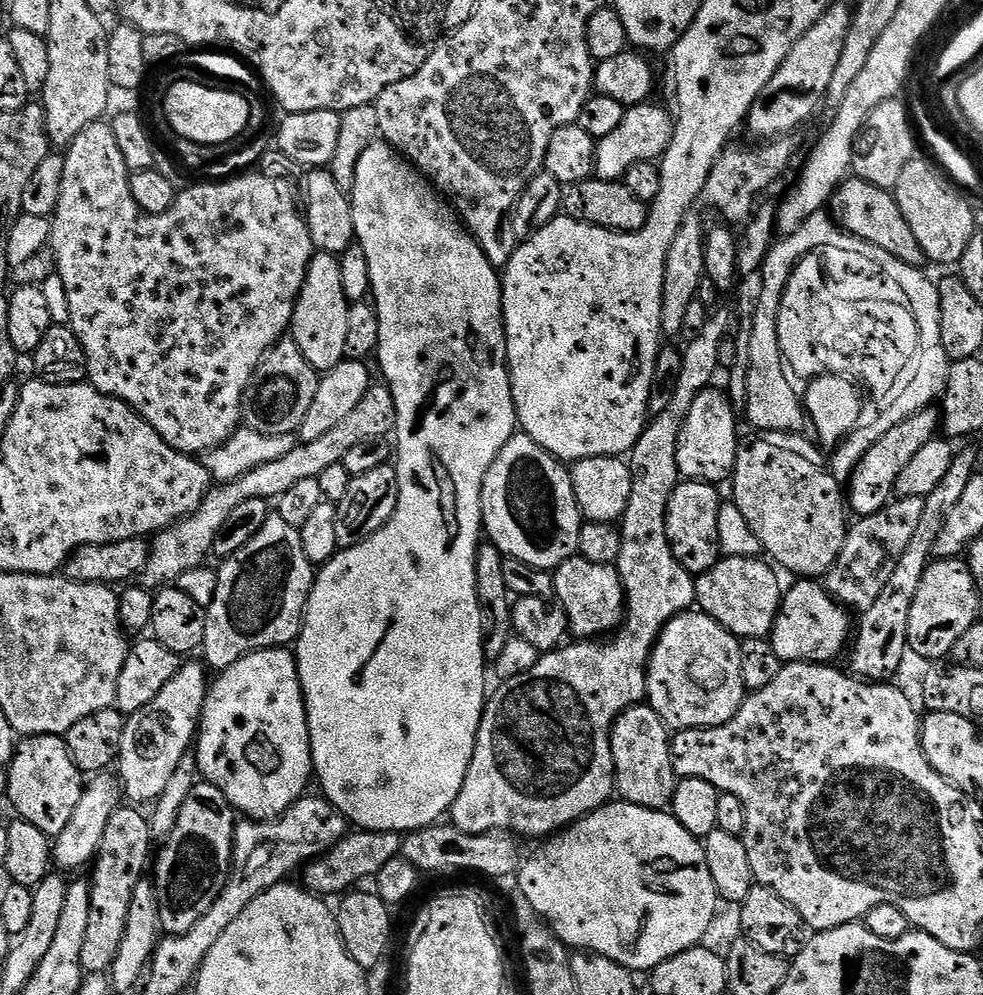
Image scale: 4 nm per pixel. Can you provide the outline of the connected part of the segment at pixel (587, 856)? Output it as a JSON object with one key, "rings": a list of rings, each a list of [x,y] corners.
{"rings":[[[609,802],[587,813],[575,824],[563,829],[559,834],[545,839],[541,844],[544,845],[529,860],[527,857],[519,865],[520,885],[518,885],[518,891],[526,894],[526,902],[530,902],[530,906],[534,906],[536,913],[552,925],[552,930],[556,933],[557,938],[569,949],[605,956],[618,962],[633,974],[641,974],[640,972],[648,974],[662,962],[697,947],[707,934],[711,920],[717,916],[718,893],[714,886],[714,878],[710,874],[710,866],[706,862],[703,843],[697,837],[692,836],[690,830],[686,830],[686,826],[678,823],[671,811],[643,808],[627,802]]]}

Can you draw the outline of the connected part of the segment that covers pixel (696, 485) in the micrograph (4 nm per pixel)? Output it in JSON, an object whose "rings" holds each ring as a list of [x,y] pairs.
{"rings":[[[684,480],[677,483],[668,499],[666,534],[676,561],[693,574],[709,572],[722,559],[718,542],[718,510],[722,503],[721,489],[703,480]]]}

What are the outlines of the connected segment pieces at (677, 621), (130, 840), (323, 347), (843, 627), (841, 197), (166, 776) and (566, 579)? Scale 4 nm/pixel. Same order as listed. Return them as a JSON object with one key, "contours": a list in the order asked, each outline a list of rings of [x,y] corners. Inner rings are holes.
{"contours":[[[[699,610],[681,612],[663,626],[646,668],[646,700],[669,729],[717,728],[736,717],[746,699],[740,646],[733,632]]],[[[113,807],[110,822],[106,822],[106,834],[102,834],[100,848],[90,868],[90,922],[86,926],[86,942],[82,942],[80,959],[81,968],[88,974],[107,973],[111,969],[126,934],[134,890],[145,879],[144,867],[150,864],[154,837],[149,817],[145,813],[143,816],[139,807],[127,807]]],[[[328,252],[313,255],[312,262],[308,265],[308,277],[302,286],[300,297],[296,299],[296,312],[292,315],[291,335],[294,337],[296,345],[300,347],[300,352],[315,362],[314,367],[320,374],[327,374],[334,366],[338,366],[346,359],[344,340],[348,322],[344,317],[348,315],[350,300],[344,297],[344,278],[340,274],[340,262],[337,257]]],[[[800,578],[795,583],[789,592],[787,589],[783,593],[780,612],[772,626],[770,643],[774,654],[778,654],[781,662],[807,660],[810,664],[826,664],[835,661],[834,658],[843,650],[844,643],[845,648],[849,643],[850,633],[854,628],[853,621],[852,624],[848,621],[849,613],[821,585],[819,588],[815,579]]],[[[848,178],[840,184],[832,197],[830,212],[836,223],[857,241],[881,253],[888,252],[914,269],[919,269],[920,263],[925,263],[922,246],[918,246],[918,238],[914,238],[906,218],[902,218],[902,210],[898,210],[898,202],[889,189],[879,188],[859,178]]],[[[178,674],[166,682],[166,686],[150,703],[142,706],[142,710],[131,713],[125,719],[118,769],[124,792],[132,799],[129,801],[133,805],[144,806],[147,800],[159,800],[166,786],[170,786],[174,770],[178,770],[193,747],[205,693],[191,692],[191,688],[191,682],[183,680],[183,675]]],[[[583,558],[565,560],[554,572],[554,596],[560,599],[557,600],[559,607],[568,615],[568,627],[571,635],[576,638],[600,638],[596,636],[604,636],[612,631],[615,633],[626,616],[624,578],[616,564],[595,564]]]]}

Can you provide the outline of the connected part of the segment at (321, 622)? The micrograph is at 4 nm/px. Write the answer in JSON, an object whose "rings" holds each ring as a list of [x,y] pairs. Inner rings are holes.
{"rings":[[[377,142],[371,144],[362,154],[362,158],[358,158],[358,166],[356,167],[356,181],[350,193],[352,201],[352,213],[354,214],[354,230],[356,231],[356,240],[358,248],[364,251],[364,260],[368,263],[368,280],[372,283],[371,299],[376,305],[376,313],[378,314],[378,322],[380,329],[378,330],[378,342],[380,347],[376,349],[375,359],[380,359],[380,368],[384,371],[383,383],[392,391],[394,398],[394,406],[396,407],[396,426],[394,429],[394,452],[395,460],[394,467],[398,474],[398,482],[400,483],[400,493],[398,494],[398,506],[396,513],[386,522],[386,526],[382,526],[372,536],[367,536],[360,544],[353,544],[340,550],[340,553],[317,574],[316,580],[312,584],[312,592],[308,595],[308,605],[304,607],[304,618],[300,626],[300,634],[294,641],[294,655],[296,658],[296,668],[300,672],[300,685],[304,691],[304,706],[308,710],[308,733],[312,739],[312,766],[314,769],[315,779],[320,779],[319,791],[324,799],[334,805],[339,812],[348,820],[349,825],[355,826],[357,829],[366,832],[398,832],[407,834],[409,832],[419,832],[421,828],[431,828],[437,823],[436,820],[440,815],[447,813],[451,809],[453,802],[458,798],[458,794],[462,790],[462,786],[466,782],[466,774],[468,767],[472,761],[474,754],[474,746],[476,745],[476,735],[480,729],[480,720],[484,717],[484,705],[486,703],[486,691],[484,692],[484,664],[486,665],[486,657],[484,654],[484,634],[483,634],[483,616],[480,611],[479,596],[476,593],[476,553],[482,543],[482,517],[480,514],[480,491],[484,485],[486,474],[490,470],[490,466],[494,462],[496,455],[502,450],[502,446],[506,446],[506,442],[517,431],[518,421],[516,418],[516,407],[512,401],[512,383],[508,377],[508,346],[504,338],[504,317],[500,307],[500,298],[502,295],[502,276],[498,271],[497,265],[488,261],[488,255],[482,250],[482,246],[473,237],[471,232],[464,227],[459,216],[450,207],[449,201],[430,183],[427,176],[420,171],[419,168],[413,166],[409,161],[405,160],[391,144],[387,142]]]}

